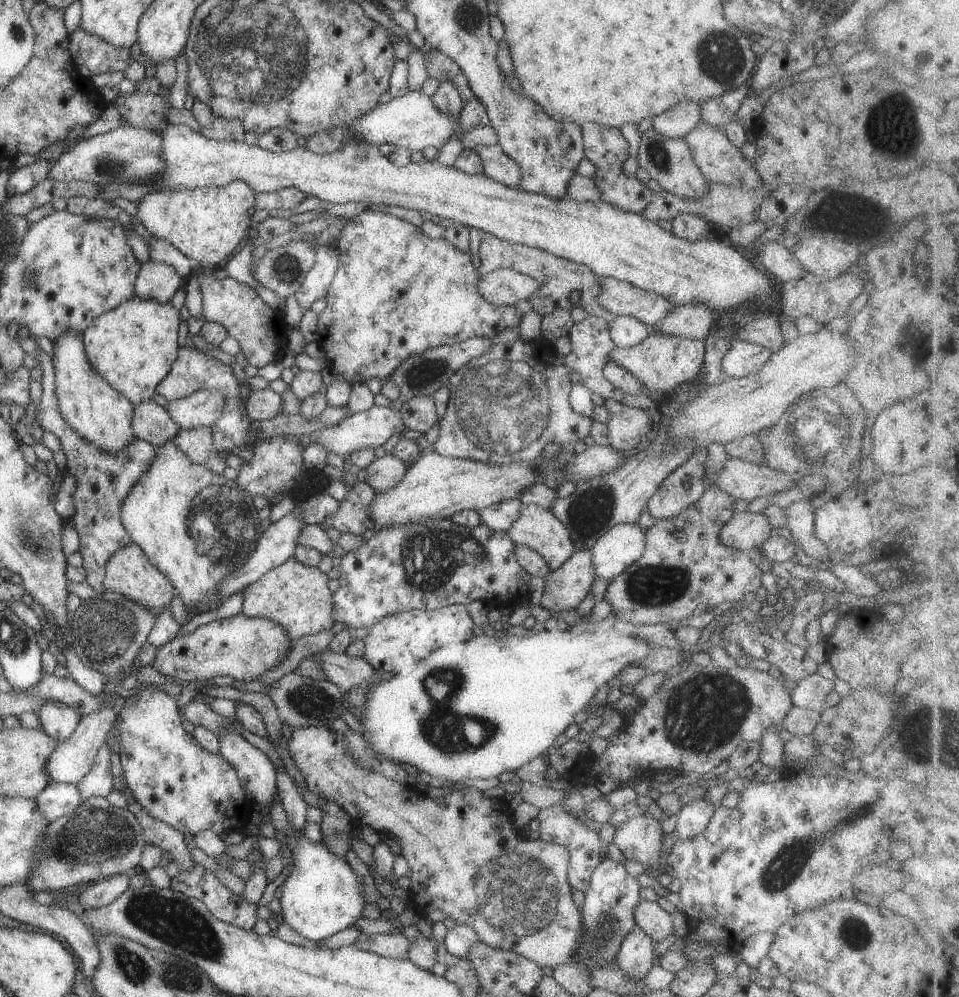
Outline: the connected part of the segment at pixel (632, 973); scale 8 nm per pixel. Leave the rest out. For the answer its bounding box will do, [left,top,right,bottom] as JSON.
[614,925,656,981]

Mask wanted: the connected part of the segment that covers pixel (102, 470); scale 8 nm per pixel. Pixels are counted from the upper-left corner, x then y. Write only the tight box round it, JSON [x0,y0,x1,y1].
[35,350,157,593]

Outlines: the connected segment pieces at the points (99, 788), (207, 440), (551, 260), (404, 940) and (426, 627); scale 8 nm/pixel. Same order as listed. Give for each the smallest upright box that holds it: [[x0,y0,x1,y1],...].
[[76,741,114,800],[173,427,213,465],[475,233,615,323],[353,932,411,960],[364,604,474,675]]

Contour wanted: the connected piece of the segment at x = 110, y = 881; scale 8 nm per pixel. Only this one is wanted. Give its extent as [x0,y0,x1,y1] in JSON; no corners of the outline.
[78,874,132,910]

